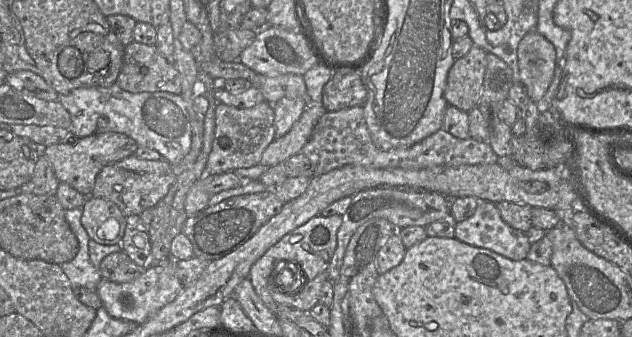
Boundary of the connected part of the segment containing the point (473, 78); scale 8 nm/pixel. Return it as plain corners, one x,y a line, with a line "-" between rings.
474,44
465,56
454,61
448,71
444,90
448,105
466,112
478,105
486,68
486,52

